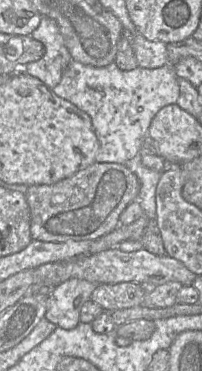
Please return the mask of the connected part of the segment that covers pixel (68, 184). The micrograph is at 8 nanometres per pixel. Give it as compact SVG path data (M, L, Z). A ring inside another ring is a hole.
M96 163L50 185L28 186L25 198L30 209L30 235L42 242L95 240L114 231L124 209L140 191L138 177L124 164Z

